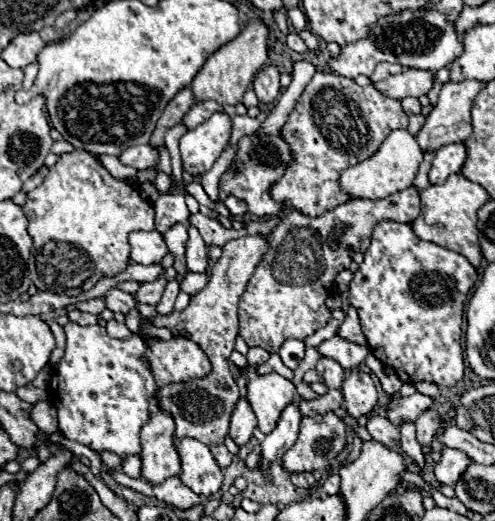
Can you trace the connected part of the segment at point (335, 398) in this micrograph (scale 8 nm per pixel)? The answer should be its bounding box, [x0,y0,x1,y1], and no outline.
[298,389,344,417]

